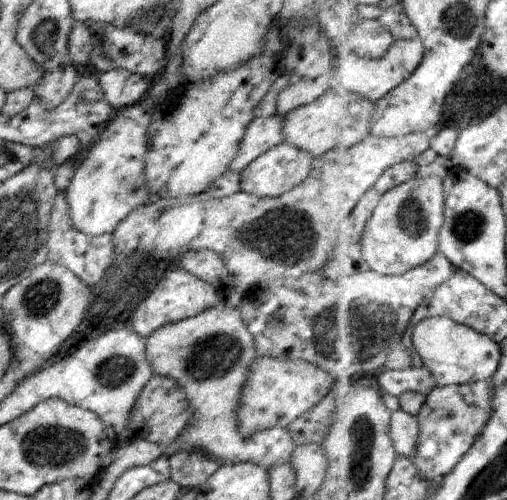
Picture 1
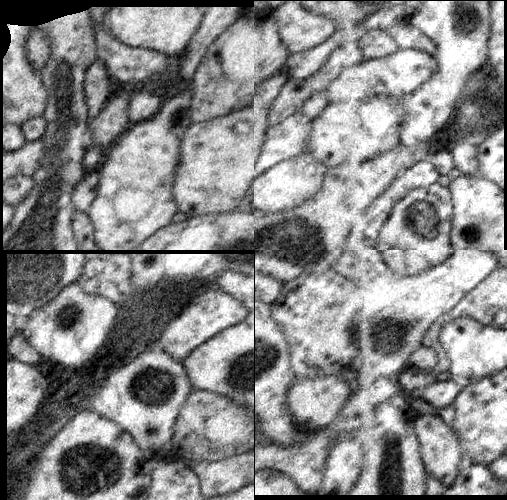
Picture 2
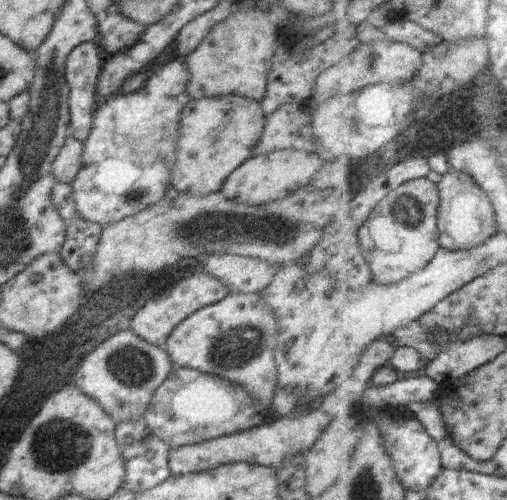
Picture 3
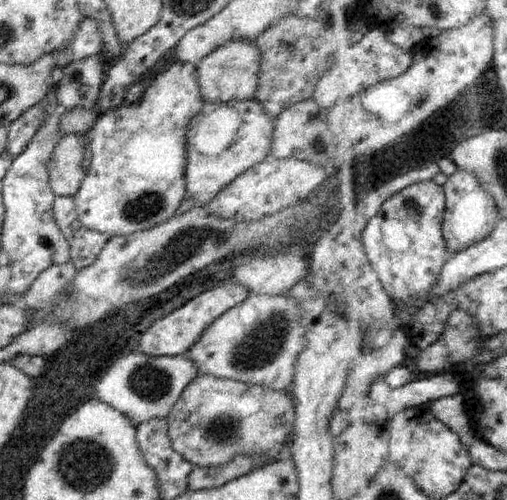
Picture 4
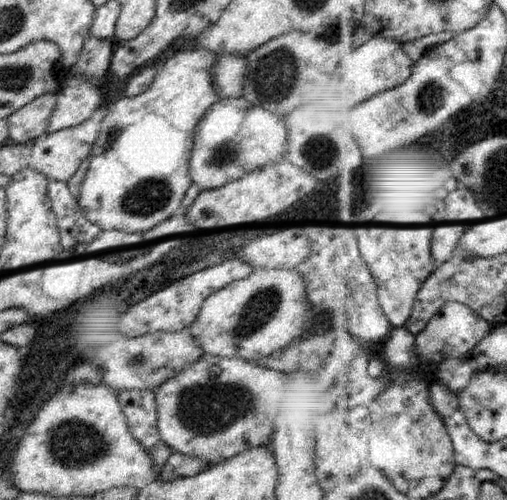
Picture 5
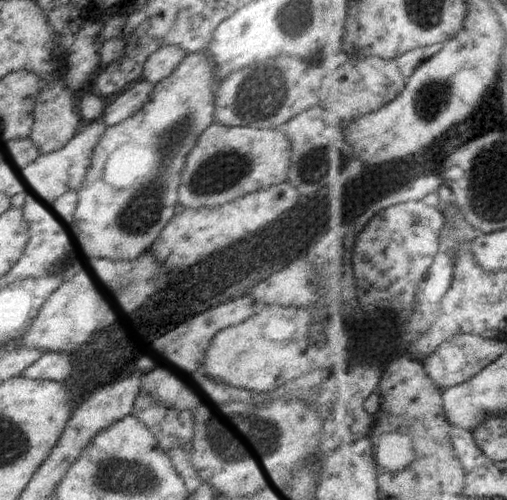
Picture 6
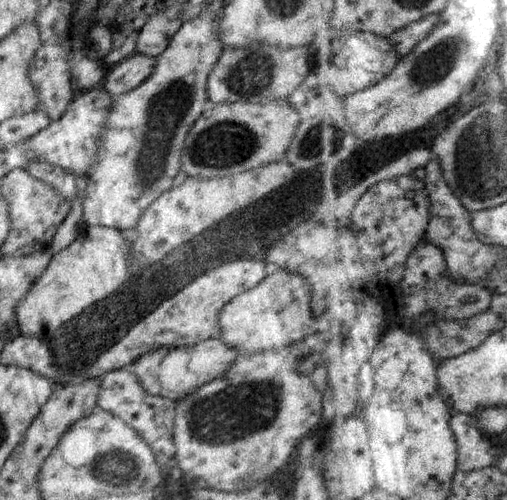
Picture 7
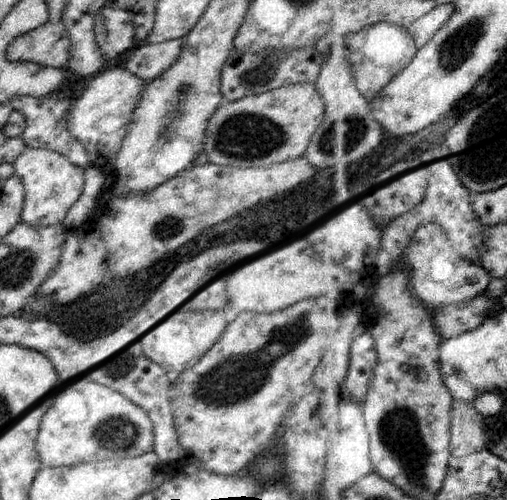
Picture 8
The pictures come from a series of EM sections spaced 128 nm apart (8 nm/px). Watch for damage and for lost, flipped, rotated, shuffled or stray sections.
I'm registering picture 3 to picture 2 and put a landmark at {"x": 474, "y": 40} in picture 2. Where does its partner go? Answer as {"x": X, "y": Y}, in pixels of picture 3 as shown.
{"x": 468, "y": 35}

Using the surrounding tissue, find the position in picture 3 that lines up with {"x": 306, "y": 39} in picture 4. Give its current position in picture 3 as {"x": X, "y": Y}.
{"x": 310, "y": 33}

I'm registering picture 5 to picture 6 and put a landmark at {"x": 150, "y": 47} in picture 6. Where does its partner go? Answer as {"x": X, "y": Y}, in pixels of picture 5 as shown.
{"x": 166, "y": 22}

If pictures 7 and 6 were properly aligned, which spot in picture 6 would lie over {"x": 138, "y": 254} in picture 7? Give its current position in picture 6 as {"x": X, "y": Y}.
{"x": 137, "y": 285}

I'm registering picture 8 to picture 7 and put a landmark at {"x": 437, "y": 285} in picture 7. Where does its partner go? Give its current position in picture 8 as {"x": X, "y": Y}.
{"x": 435, "y": 264}

